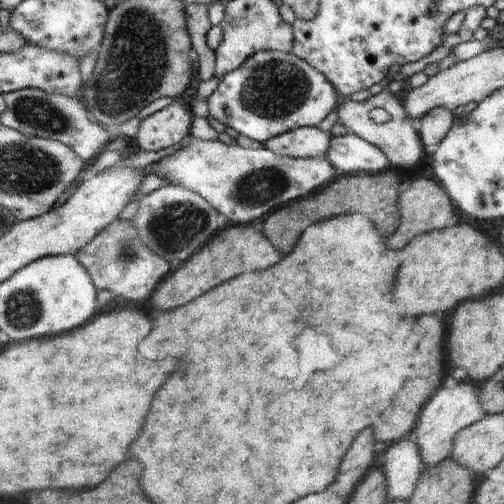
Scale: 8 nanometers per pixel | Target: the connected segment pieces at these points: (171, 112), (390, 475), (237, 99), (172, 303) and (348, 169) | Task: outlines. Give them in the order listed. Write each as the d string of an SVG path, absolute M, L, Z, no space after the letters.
M172 103L141 122L135 141L143 150L168 150L192 135L194 122L188 106Z
M411 436L392 444L376 464L387 482L388 502L409 500L428 466L423 459L423 449Z
M256 51L222 79L209 105L214 118L262 144L296 127L316 127L336 106L334 87L323 73L291 52Z
M249 225L228 226L223 231L216 233L188 262L186 266L179 264L172 276L159 286L156 291L156 306L164 310L172 310L184 304L190 304L192 300L204 296L208 290L224 284L226 280L232 280L234 276L250 270L264 270L274 266L280 260L280 252L266 240L260 232Z
M350 132L341 137L332 136L326 158L341 176L377 173L393 167L388 157L376 145Z

